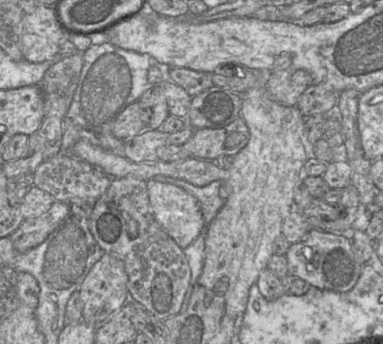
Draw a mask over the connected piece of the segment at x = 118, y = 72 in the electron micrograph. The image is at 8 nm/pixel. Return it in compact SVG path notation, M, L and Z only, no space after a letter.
M68 35L68 40L76 47L77 53L83 53L83 67L71 105L61 122L62 140L58 153L71 154L73 145L85 139L123 156L124 141L113 135L113 123L126 106L138 101L149 88L147 75L153 60L147 54L125 50L110 42L91 45L89 37Z

